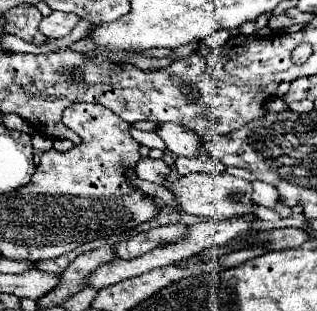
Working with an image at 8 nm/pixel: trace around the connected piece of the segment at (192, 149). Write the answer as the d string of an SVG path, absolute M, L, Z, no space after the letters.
M165 123L165 125L157 125L155 133L165 141L167 145L167 151L173 155L173 157L179 157L179 155L185 155L185 157L193 157L199 153L201 149L201 139L185 129L183 125L173 125L173 123Z

